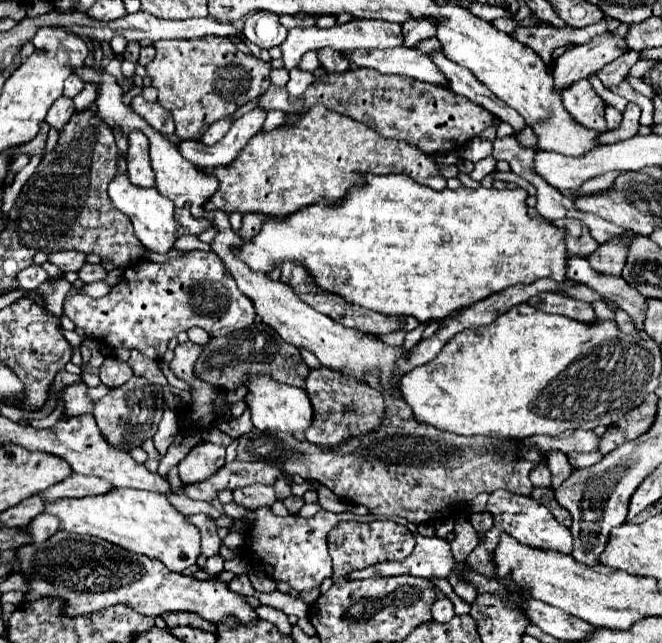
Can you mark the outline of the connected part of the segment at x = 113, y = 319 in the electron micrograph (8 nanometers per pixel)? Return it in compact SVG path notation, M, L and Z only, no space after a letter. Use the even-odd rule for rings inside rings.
M193 250L185 252L183 258L171 258L167 264L141 260L129 266L121 282L99 300L79 298L79 292L67 296L63 300L63 316L83 328L87 336L111 348L137 348L145 356L161 360L167 352L167 342L179 332L199 326L209 336L225 336L251 326L255 308L237 288L217 254Z

